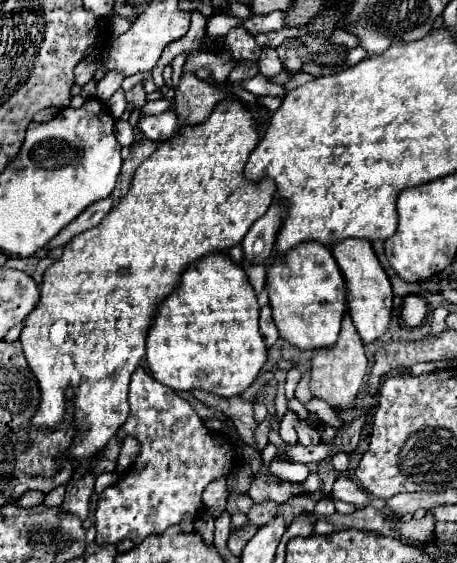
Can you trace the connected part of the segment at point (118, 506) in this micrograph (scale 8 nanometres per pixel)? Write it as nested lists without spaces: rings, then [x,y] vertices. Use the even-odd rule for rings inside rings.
[[[137,368],[131,376],[129,406],[131,412],[117,436],[121,442],[127,436],[135,436],[139,454],[129,472],[99,494],[95,510],[95,542],[99,546],[123,540],[141,544],[151,534],[161,536],[185,516],[199,518],[205,512],[201,498],[205,486],[239,468],[235,446],[223,434],[211,434],[191,404],[165,384],[159,384],[145,368]]]

